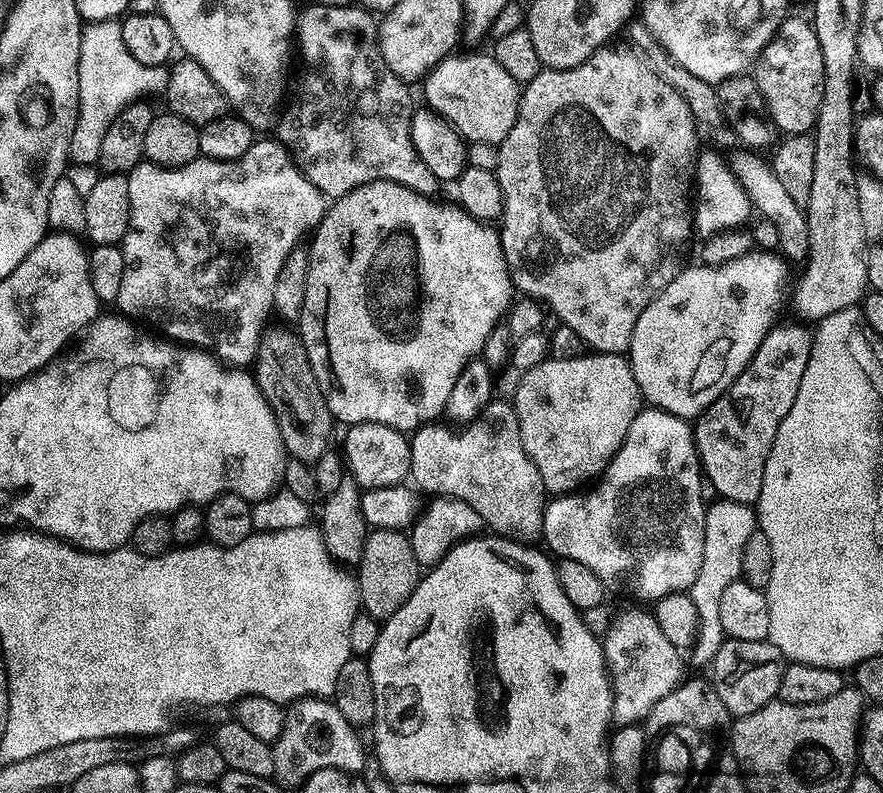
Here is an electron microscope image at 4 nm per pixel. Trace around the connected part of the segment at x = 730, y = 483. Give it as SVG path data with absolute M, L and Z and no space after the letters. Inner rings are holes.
M800 323L773 324L746 370L705 412L695 417L700 466L711 491L713 488L721 500L755 505L758 494L762 494L762 474L770 446L774 446L774 434L778 434L782 418L790 414L790 406L798 398L798 386L802 386L802 374L806 374L806 362L810 362L814 332L807 323Z

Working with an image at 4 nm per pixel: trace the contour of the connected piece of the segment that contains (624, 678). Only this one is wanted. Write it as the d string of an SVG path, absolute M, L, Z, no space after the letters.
M628 610L621 616L619 613L605 632L608 633L603 633L602 643L613 682L614 720L617 725L632 726L647 718L657 702L681 684L685 675L680 661L682 652L662 635L651 611Z

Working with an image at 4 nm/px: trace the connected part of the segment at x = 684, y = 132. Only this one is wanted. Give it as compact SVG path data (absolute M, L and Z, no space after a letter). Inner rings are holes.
M612 47L598 49L590 59L573 68L544 68L533 80L523 85L518 118L514 126L510 126L508 137L498 146L500 153L495 174L498 186L502 186L504 199L504 215L498 224L500 245L508 263L508 270L512 273L513 289L521 297L539 302L549 313L552 311L559 323L570 326L570 330L578 334L581 342L592 347L589 349L593 353L624 354L632 341L634 326L638 318L642 318L642 310L650 306L652 299L663 288L674 282L685 263L684 243L694 236L694 216L690 211L689 192L694 184L696 157L701 145L699 146L700 140L696 137L696 119L690 114L690 106L682 102L682 94L678 94L678 90L674 90L670 82L663 80L643 56L627 47Z

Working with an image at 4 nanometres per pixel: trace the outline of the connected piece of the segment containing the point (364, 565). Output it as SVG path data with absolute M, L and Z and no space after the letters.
M373 528L366 538L364 557L360 559L358 571L359 603L369 616L383 622L402 610L406 598L414 594L420 584L422 566L418 558L414 558L414 546L410 546L407 531Z

